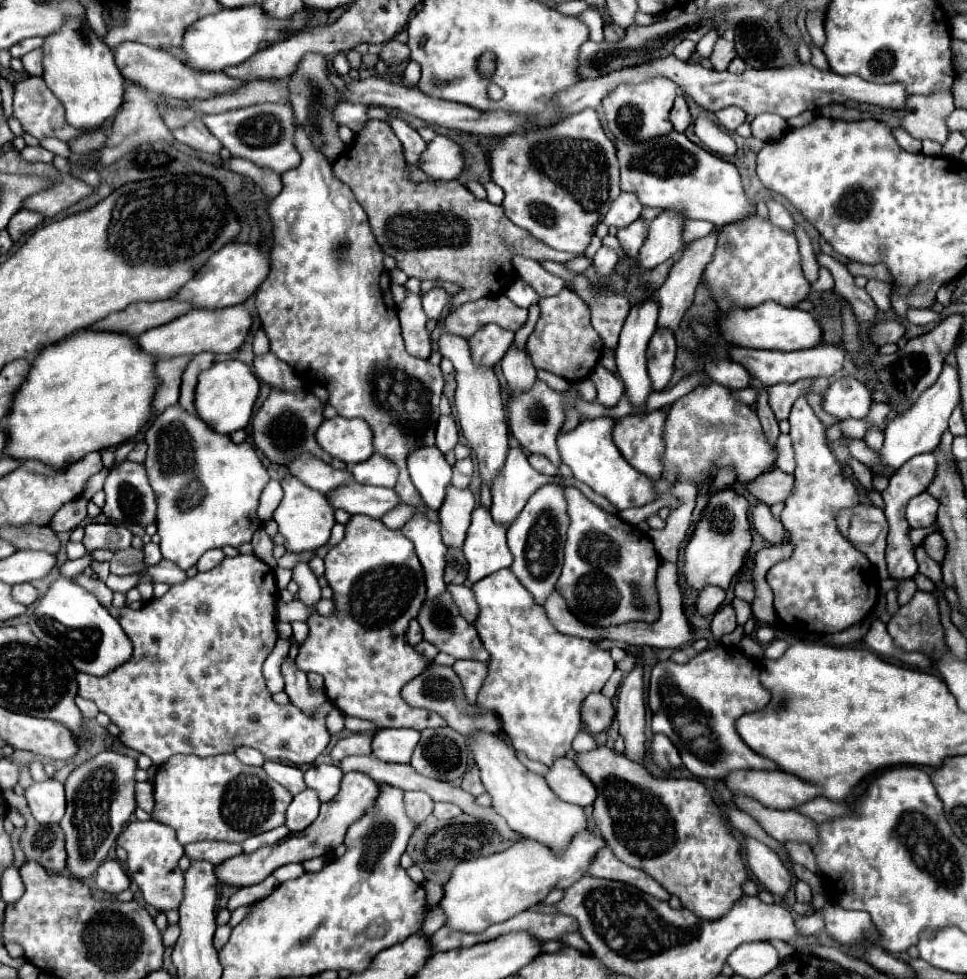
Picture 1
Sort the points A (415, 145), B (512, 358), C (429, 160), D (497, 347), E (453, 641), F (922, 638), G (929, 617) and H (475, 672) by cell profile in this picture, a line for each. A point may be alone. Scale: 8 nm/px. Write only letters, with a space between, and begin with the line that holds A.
A
B
C
D
E
F G
H

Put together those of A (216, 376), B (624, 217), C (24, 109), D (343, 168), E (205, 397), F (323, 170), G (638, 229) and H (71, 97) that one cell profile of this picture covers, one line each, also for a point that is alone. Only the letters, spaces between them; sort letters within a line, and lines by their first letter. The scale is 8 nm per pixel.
A E
B
C
D
F
G
H

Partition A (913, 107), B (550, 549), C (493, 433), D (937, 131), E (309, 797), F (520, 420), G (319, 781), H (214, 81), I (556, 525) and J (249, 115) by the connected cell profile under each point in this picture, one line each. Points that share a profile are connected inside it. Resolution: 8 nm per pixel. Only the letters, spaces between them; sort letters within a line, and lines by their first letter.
A D
B I
C
E
F
G
H
J

